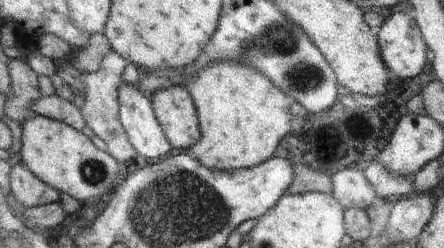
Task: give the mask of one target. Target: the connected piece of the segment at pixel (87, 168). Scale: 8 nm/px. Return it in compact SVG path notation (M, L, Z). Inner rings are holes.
M36 113L28 114L21 123L18 151L22 164L29 167L39 179L59 192L76 198L83 205L86 205L86 200L99 200L114 186L119 171L117 159L110 153L102 152L102 149L98 150L98 146L92 144L90 138L86 138L75 126Z

